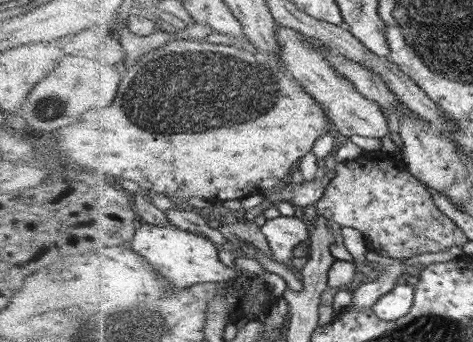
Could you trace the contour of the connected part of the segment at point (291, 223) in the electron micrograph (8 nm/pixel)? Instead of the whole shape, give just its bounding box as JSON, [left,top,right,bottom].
[263,216,312,269]

